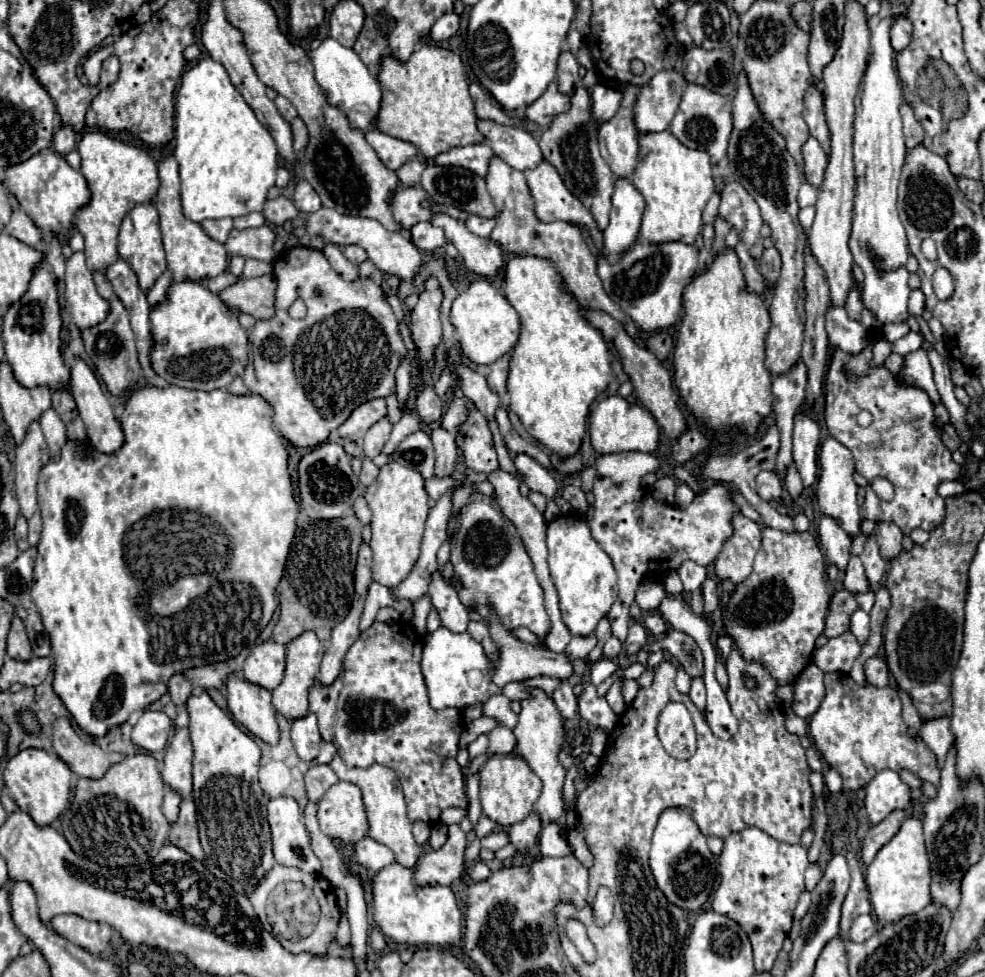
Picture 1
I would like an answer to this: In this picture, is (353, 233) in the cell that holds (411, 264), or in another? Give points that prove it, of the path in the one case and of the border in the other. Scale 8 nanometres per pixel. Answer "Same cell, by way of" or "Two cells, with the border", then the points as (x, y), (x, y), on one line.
Same cell, by way of (392, 253), (354, 233)

